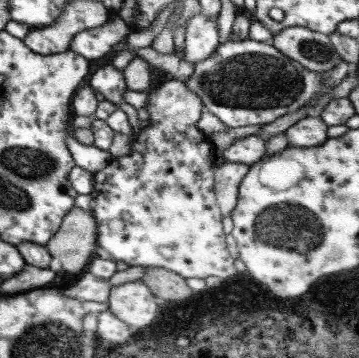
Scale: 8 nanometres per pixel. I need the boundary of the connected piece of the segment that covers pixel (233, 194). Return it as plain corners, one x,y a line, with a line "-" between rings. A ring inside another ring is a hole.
225,162
215,169
215,199
222,215
231,215
238,201
238,188
251,166

